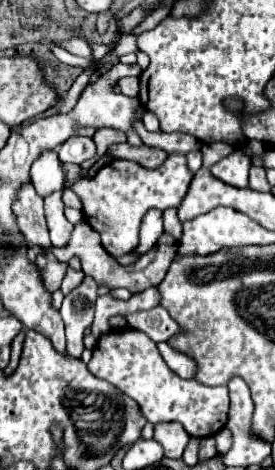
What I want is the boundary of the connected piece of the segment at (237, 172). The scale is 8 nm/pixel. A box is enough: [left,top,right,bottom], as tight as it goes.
[211,150,251,188]

